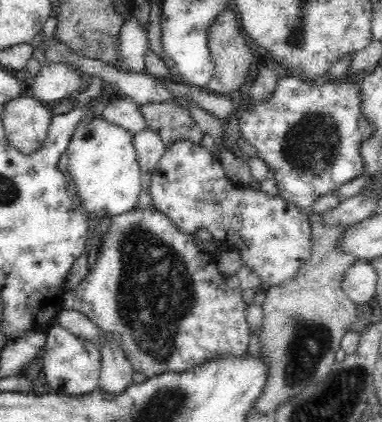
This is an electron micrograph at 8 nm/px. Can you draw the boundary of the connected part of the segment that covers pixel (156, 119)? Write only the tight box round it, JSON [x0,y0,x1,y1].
[138,103,204,147]

